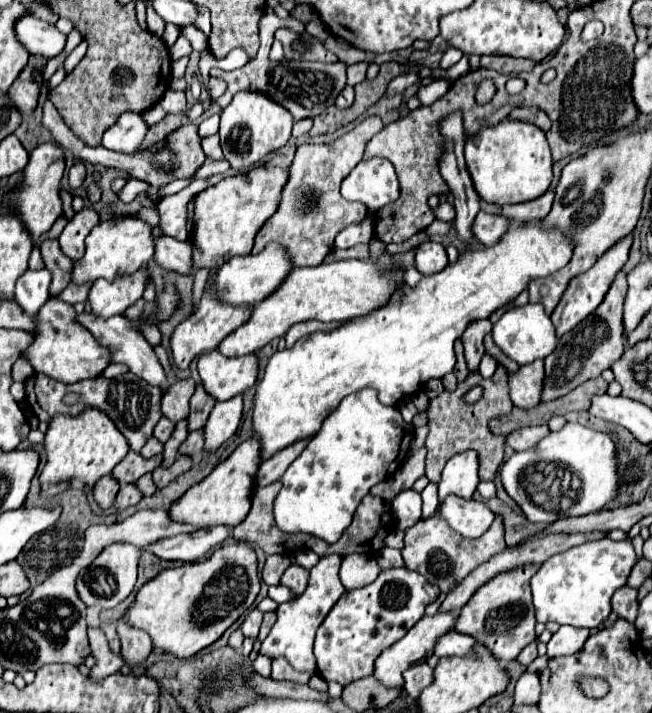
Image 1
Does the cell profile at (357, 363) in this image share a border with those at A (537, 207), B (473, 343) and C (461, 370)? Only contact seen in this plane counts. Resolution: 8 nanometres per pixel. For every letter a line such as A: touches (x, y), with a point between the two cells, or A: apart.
A: touches (524, 222)
B: touches (471, 322)
C: touches (455, 353)

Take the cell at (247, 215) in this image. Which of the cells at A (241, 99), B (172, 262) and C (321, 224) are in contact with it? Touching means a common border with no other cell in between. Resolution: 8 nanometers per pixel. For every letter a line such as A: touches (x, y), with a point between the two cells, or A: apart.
A: touches (248, 168)
B: touches (191, 254)
C: touches (273, 212)

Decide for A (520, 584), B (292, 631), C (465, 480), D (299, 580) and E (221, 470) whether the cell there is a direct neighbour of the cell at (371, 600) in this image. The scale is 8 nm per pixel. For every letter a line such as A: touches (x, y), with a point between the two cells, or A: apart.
A: apart
B: touches (318, 627)
C: apart
D: apart
E: apart

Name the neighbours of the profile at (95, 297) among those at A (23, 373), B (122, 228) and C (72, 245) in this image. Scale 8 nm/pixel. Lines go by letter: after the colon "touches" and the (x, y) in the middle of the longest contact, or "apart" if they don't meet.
A: apart
B: touches (118, 276)
C: apart

